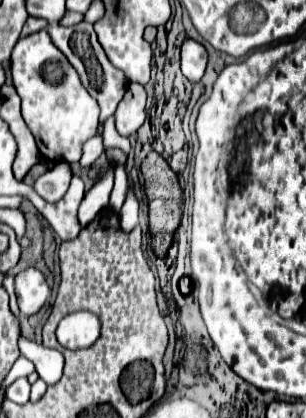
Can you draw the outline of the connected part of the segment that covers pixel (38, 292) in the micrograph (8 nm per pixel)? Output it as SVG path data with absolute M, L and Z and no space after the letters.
M28 267L22 273L18 273L16 275L16 297L18 297L22 315L28 317L40 311L40 307L50 297L50 287L46 285L44 275L34 267Z

